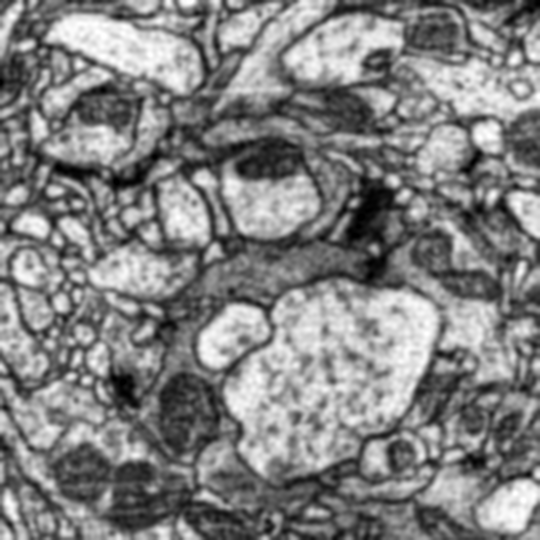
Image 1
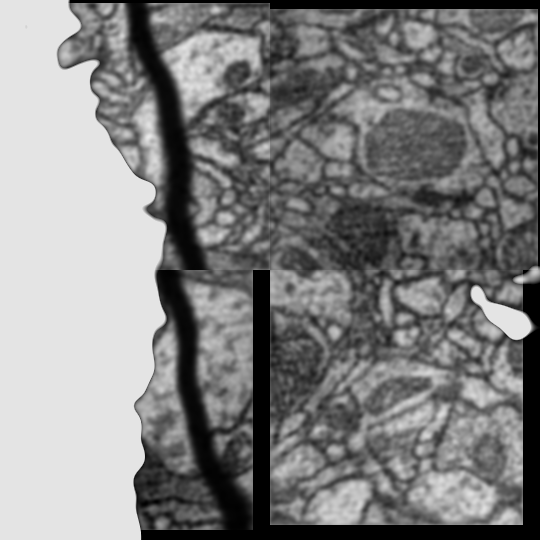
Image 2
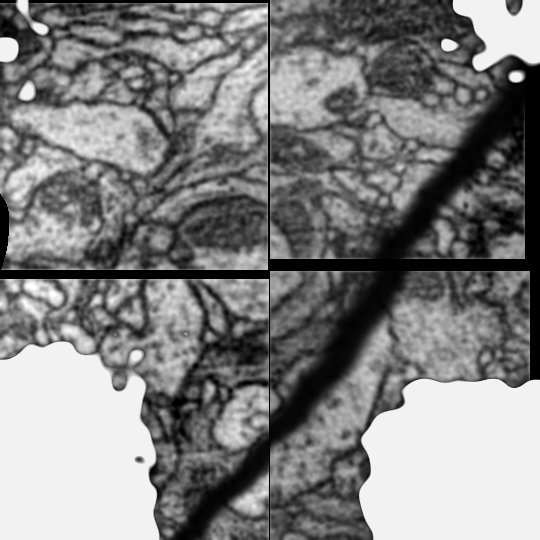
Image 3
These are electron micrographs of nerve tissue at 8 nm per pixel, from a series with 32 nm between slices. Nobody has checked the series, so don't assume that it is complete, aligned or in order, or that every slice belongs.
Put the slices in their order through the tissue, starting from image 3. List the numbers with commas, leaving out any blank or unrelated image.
3, 1, 2

